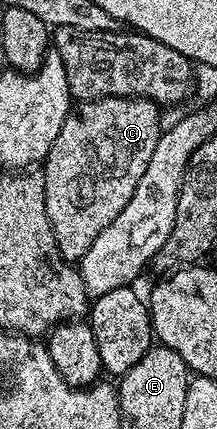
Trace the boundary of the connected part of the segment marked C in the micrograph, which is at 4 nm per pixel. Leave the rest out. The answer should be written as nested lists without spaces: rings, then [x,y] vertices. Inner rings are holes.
[[[108,96],[78,103],[67,114],[59,138],[55,138],[43,161],[47,218],[65,260],[80,261],[81,256],[91,250],[91,242],[95,242],[95,238],[115,222],[119,210],[131,202],[131,194],[135,194],[135,186],[139,186],[139,178],[143,178],[143,170],[147,170],[147,162],[151,162],[151,154],[155,154],[155,146],[161,137],[161,112],[153,100],[138,96]]]

